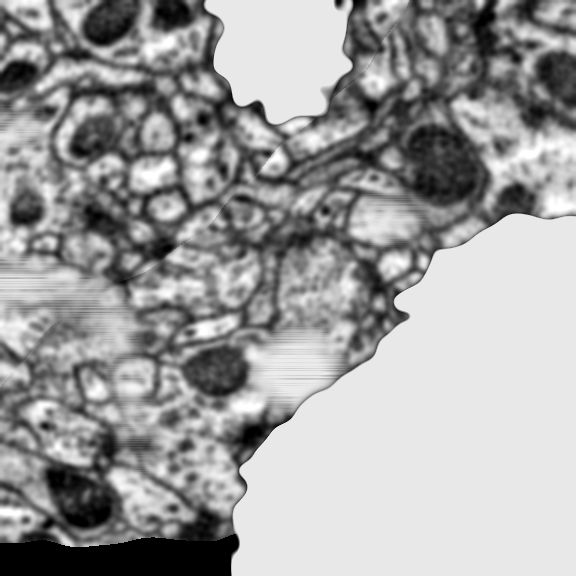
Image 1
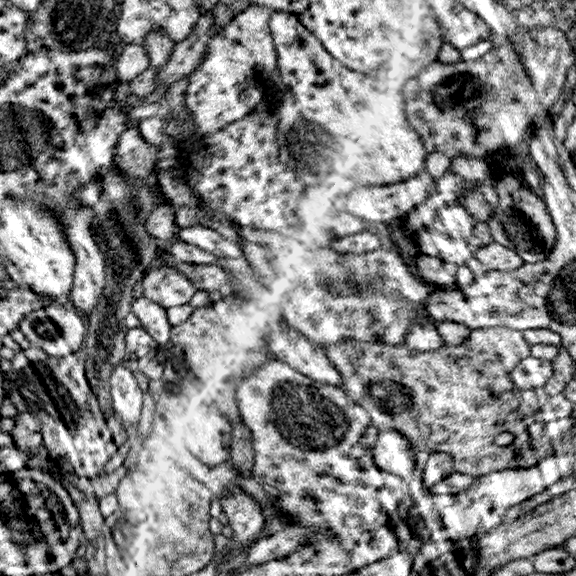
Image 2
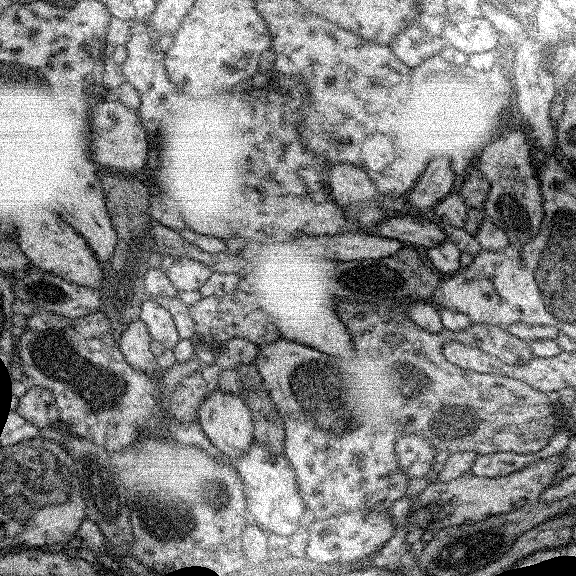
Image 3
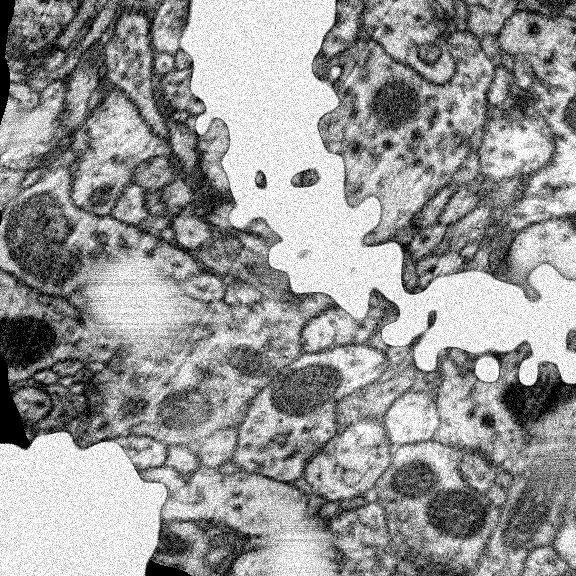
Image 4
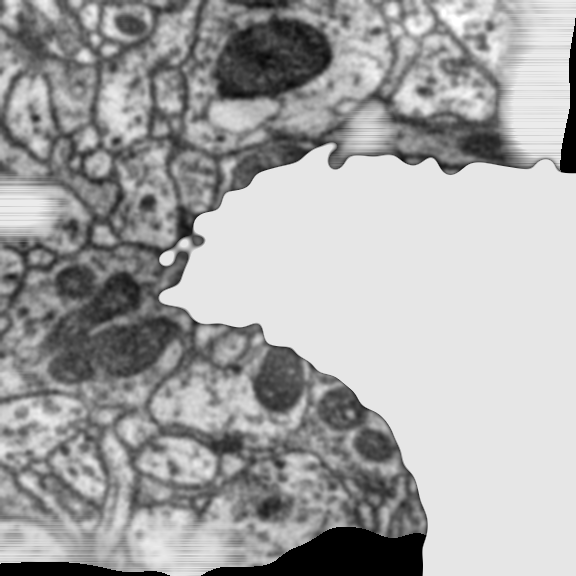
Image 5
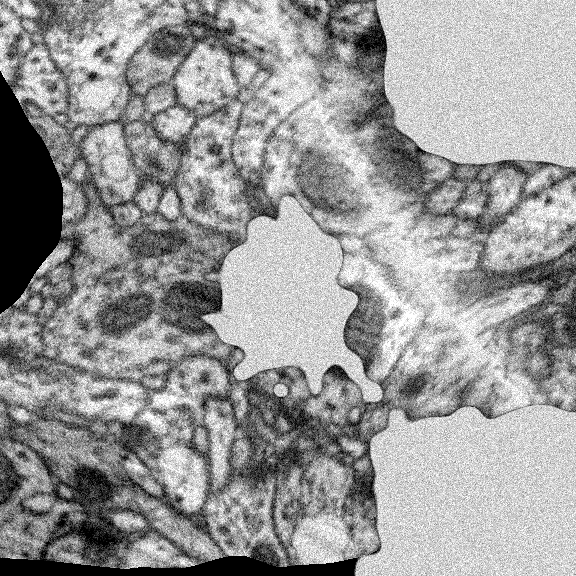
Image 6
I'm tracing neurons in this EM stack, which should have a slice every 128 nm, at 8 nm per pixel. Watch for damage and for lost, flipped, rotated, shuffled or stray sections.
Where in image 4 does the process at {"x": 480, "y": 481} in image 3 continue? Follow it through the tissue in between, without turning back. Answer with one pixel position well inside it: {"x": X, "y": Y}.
{"x": 256, "y": 506}

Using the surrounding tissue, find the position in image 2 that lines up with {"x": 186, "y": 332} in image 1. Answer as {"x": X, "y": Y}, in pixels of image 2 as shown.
{"x": 344, "y": 382}

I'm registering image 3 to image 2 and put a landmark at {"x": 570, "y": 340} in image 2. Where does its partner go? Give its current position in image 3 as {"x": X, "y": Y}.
{"x": 575, "y": 339}

